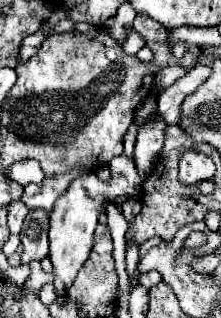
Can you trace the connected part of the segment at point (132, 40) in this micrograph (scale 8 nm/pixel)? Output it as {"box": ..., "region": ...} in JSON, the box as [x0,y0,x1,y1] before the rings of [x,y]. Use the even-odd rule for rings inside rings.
{"box":[125,30,145,54],"region":[[[127,30],[127,38],[125,38],[125,52],[127,54],[137,54],[141,48],[145,46],[145,38],[139,36],[135,30]],[[131,46],[131,48],[129,48]]]}

